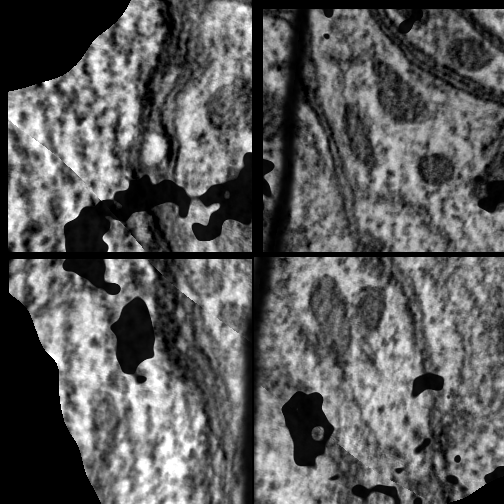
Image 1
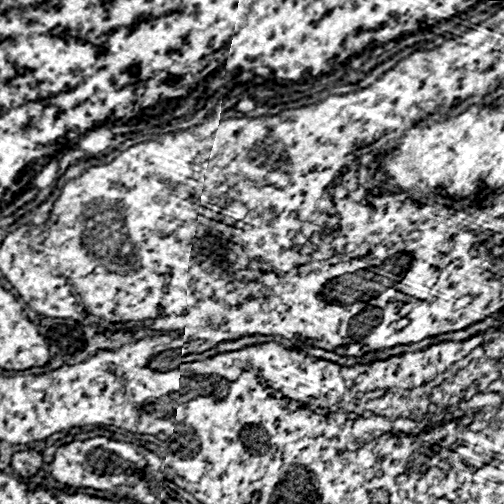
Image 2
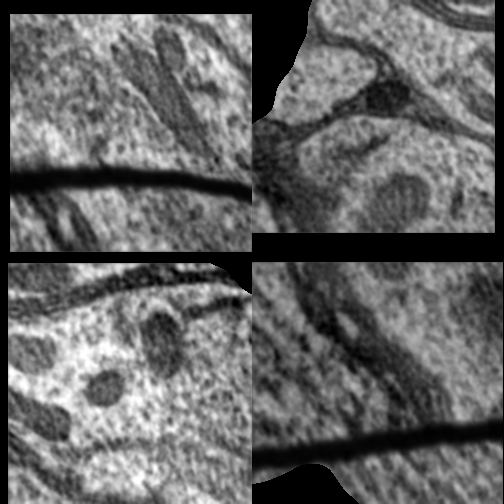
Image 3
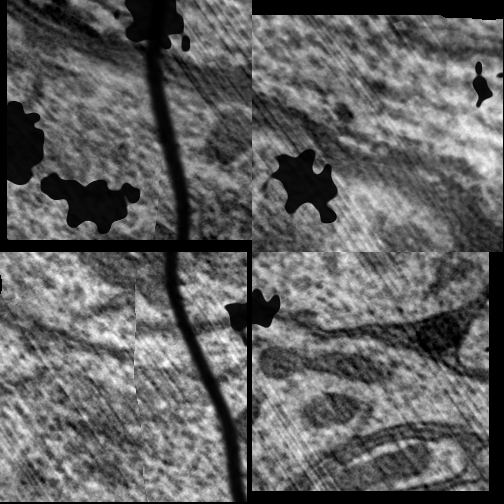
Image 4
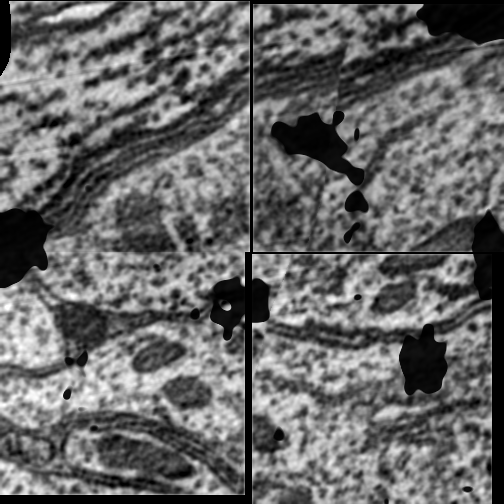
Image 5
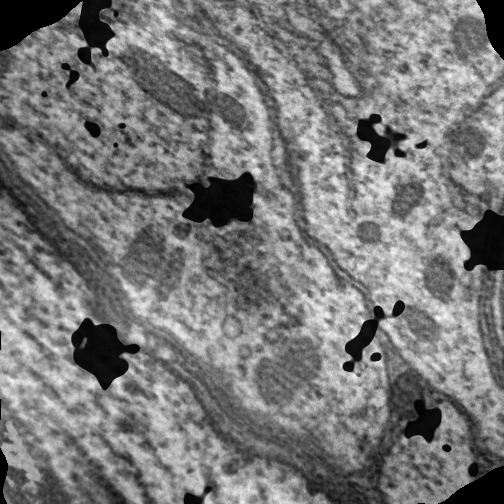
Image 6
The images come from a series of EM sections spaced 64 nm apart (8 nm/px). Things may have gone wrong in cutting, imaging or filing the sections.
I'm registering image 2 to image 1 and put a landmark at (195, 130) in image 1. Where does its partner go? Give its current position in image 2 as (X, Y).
(101, 183)

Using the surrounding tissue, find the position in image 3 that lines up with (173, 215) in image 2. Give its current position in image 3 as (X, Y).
(448, 286)

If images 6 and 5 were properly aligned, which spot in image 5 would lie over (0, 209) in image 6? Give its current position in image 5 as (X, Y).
(391, 44)

